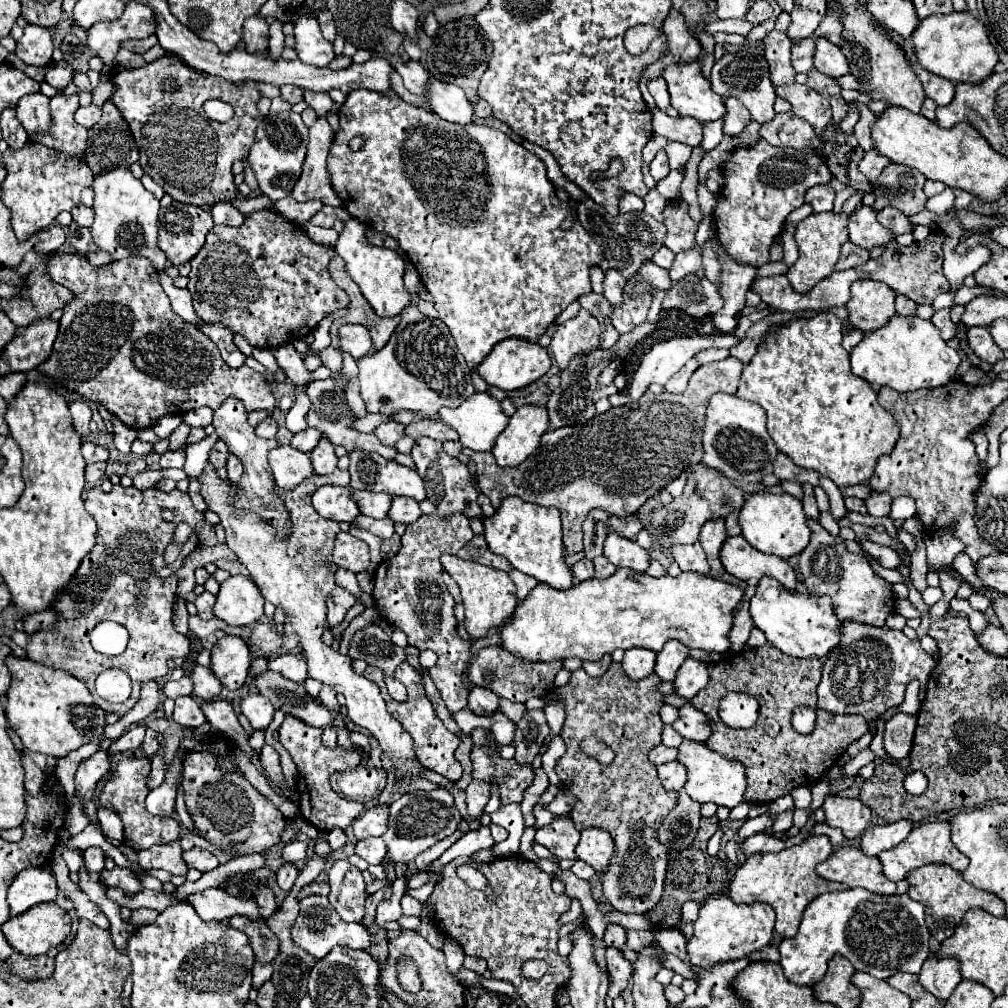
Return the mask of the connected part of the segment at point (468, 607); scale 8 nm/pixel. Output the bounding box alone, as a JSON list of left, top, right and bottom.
[441,553,517,639]

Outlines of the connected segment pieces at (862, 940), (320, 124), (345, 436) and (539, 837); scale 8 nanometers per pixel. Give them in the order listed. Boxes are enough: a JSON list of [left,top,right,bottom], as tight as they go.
[[779,889,929,985],[293,117,343,205],[307,377,397,459],[535,813,579,859]]

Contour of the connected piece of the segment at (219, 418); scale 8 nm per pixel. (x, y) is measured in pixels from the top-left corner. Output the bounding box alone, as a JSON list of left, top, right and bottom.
[213,397,291,537]

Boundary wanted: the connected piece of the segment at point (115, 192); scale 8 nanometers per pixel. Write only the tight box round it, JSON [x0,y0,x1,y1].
[91,169,171,271]

